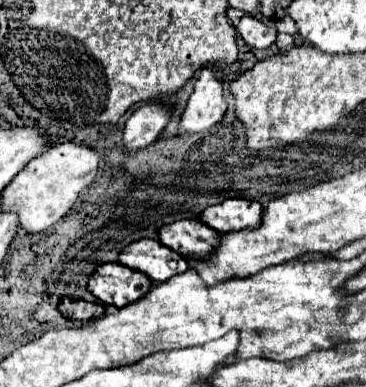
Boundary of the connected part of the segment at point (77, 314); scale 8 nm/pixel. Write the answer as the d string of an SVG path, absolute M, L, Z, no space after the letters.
M62 298L58 302L58 310L68 320L90 320L90 318L102 316L106 306L102 306L100 302L84 302L84 300Z

